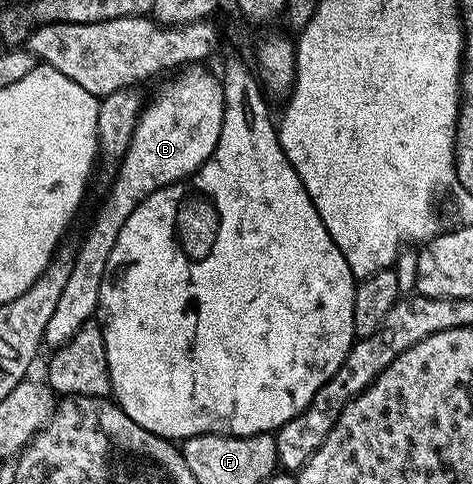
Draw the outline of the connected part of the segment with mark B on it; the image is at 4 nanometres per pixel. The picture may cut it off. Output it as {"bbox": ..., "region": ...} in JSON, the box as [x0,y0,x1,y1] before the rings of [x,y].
{"bbox":[44,63,225,347],"region":[[[199,63],[186,66],[175,75],[180,77],[161,86],[155,98],[144,104],[127,153],[118,162],[119,174],[111,185],[111,194],[100,205],[83,242],[78,242],[73,272],[69,279],[65,279],[65,291],[61,291],[61,299],[57,299],[57,307],[53,315],[49,315],[49,324],[45,327],[44,346],[58,347],[69,343],[83,324],[96,316],[109,251],[113,251],[113,243],[117,243],[117,235],[121,227],[125,227],[125,219],[135,206],[150,193],[190,177],[215,154],[217,139],[221,139],[225,95],[222,80],[203,68],[207,67]]]}

